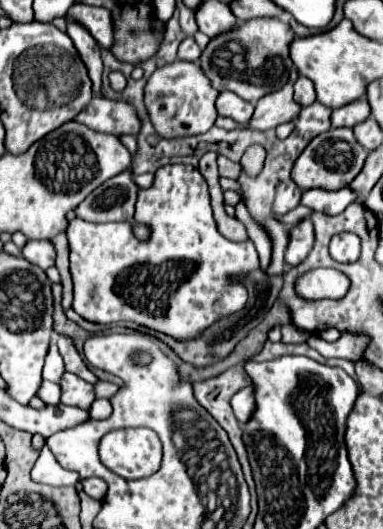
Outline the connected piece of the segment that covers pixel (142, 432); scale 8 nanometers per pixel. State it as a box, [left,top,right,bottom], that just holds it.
[100,429,162,479]

